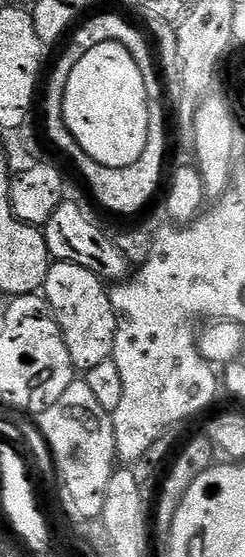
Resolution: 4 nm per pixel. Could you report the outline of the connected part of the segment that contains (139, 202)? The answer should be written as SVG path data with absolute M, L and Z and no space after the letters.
M92 16L87 17L69 35L68 41L61 47L62 55L54 62L50 83L47 86L45 83L46 134L50 137L51 144L82 173L82 178L90 185L95 200L104 209L111 210L114 214L138 214L157 196L158 185L162 182L162 173L166 170L165 101L162 98L150 100L150 135L148 144L144 144L144 152L141 154L140 160L136 160L136 164L128 164L128 168L108 168L100 165L96 160L92 160L92 156L88 156L88 152L84 152L84 148L80 148L80 144L76 144L72 132L66 127L64 108L62 107L62 97L68 88L68 76L72 76L72 68L76 68L76 64L84 57L82 50L86 50L86 42L94 42L94 19Z

